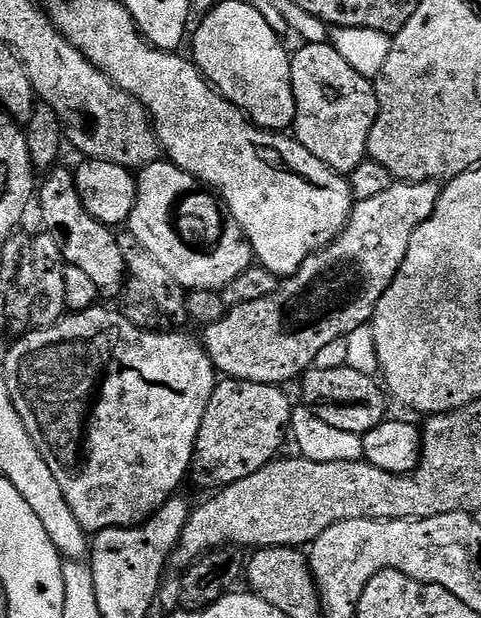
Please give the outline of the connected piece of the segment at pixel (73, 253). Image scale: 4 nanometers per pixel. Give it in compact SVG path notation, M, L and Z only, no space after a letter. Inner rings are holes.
M56 166L44 176L47 177L44 180L42 177L37 188L37 199L41 204L46 235L51 236L53 242L57 242L68 264L77 266L77 270L93 278L93 283L99 287L100 293L115 291L118 293L125 284L125 269L116 233L91 216L86 209L85 202L75 185L74 171L70 167L67 169Z

